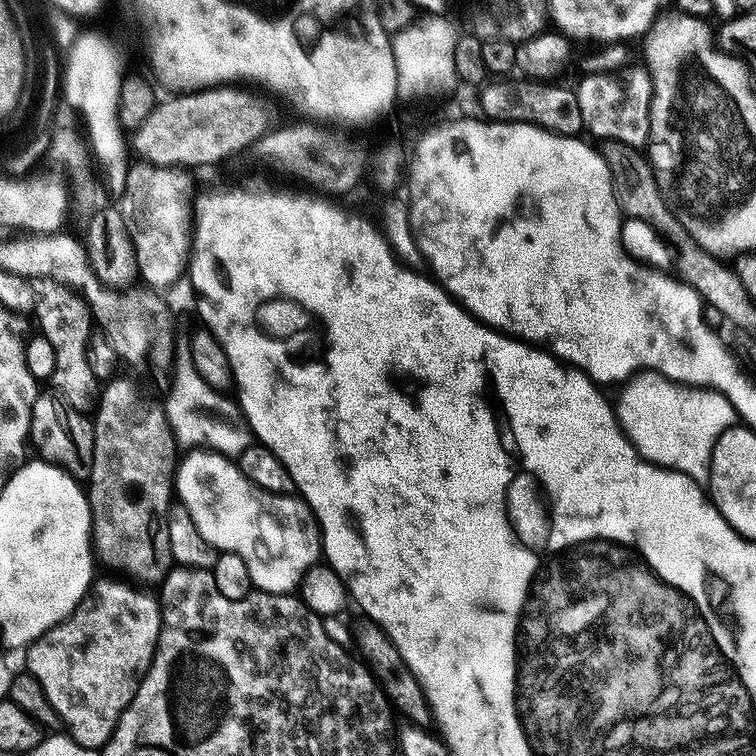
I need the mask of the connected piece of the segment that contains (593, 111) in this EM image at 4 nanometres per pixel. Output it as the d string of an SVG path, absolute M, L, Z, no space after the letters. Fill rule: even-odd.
M631 65L614 72L589 73L576 86L578 106L581 107L585 131L598 140L620 141L632 148L643 149L649 138L649 104L653 82L645 67Z

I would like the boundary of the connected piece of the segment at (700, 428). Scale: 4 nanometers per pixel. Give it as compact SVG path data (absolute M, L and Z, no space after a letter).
M651 370L637 372L620 390L620 397L614 400L616 420L642 459L707 485L714 442L738 420L732 403L713 388L680 384Z

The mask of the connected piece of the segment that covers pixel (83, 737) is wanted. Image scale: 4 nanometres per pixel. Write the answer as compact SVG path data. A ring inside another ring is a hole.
M97 579L84 596L84 601L82 601L61 624L55 624L50 630L46 630L46 634L42 634L42 638L38 638L35 642L28 645L26 649L26 655L28 655L27 675L36 679L38 686L42 686L42 694L46 694L46 698L50 698L50 706L54 706L54 710L58 710L60 723L66 729L67 735L71 736L74 742L78 742L78 746L86 746L87 748L95 748L97 750L103 748L104 744L110 738L110 734L114 734L114 726L118 726L118 718L122 718L126 706L130 706L130 702L134 698L134 694L140 685L140 679L143 678L144 671L150 666L152 655L156 649L156 643L158 642L158 634L160 633L159 599L157 599L153 593L152 596L148 593L151 591L137 586L127 579L116 579L120 580Z

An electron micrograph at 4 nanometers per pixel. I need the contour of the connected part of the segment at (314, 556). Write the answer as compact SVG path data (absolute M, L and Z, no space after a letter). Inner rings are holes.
M208 448L185 451L174 471L174 496L188 511L194 526L198 526L198 534L202 534L202 538L206 538L217 553L233 552L246 562L253 589L279 596L295 593L304 572L321 559L320 529L306 501L296 494L270 494L254 486L254 482L242 474L239 463L222 453Z

